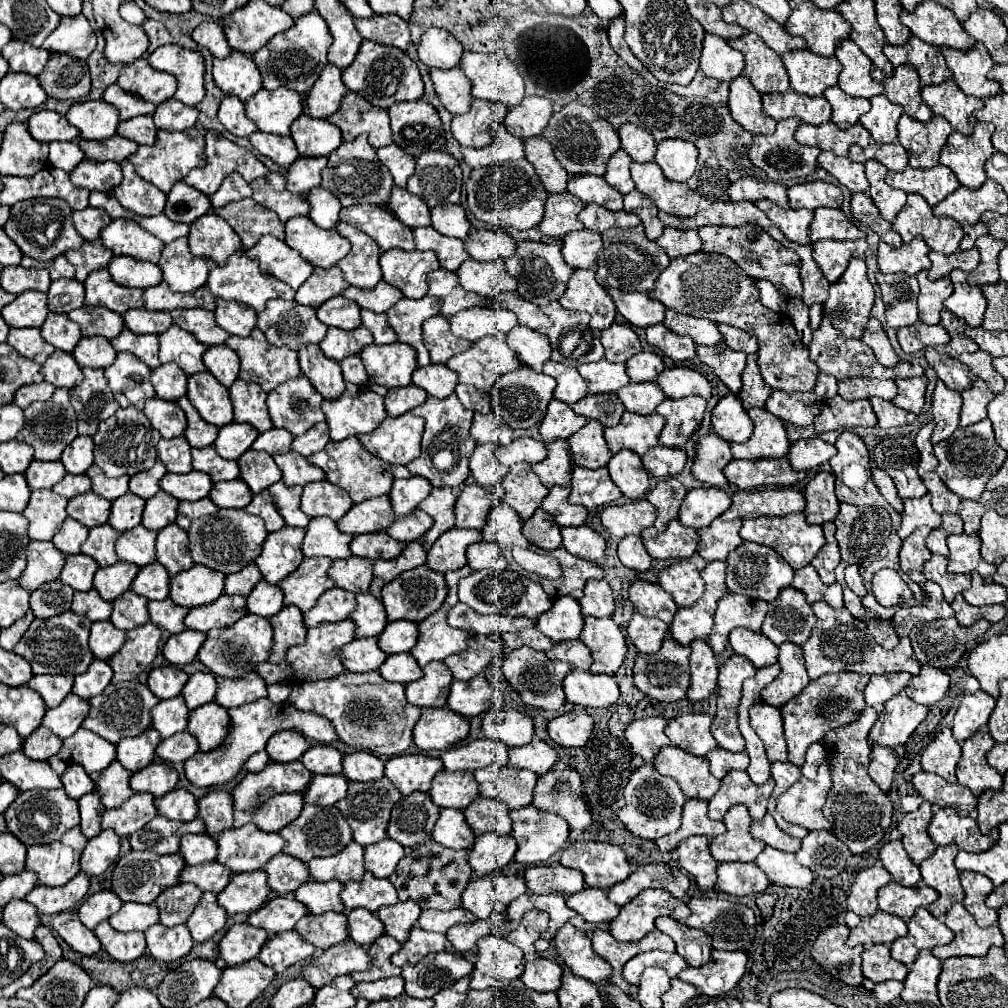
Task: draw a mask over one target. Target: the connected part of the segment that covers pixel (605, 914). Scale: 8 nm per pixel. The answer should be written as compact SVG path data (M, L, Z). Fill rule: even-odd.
M584 888L578 894L568 896L566 904L568 908L576 910L586 922L610 922L618 916L620 910L600 888Z

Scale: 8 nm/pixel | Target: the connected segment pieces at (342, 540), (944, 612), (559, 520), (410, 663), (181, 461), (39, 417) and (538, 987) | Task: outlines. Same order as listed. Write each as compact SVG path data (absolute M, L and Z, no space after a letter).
M312 518L306 528L306 538L302 544L304 556L326 556L332 560L350 558L350 542L354 536L338 530L336 522L330 518Z
M926 582L924 588L928 588L928 594L930 594L930 602L926 606L916 606L910 610L910 614L916 614L916 618L922 618L922 620L938 620L938 618L952 618L954 616L954 610L952 606L944 600L942 596L942 590L936 582Z
M554 486L548 496L542 500L542 508L552 514L554 522L558 526L580 526L586 522L588 510L584 506L574 506L568 502L570 488L564 486Z
M412 654L388 656L388 660L380 666L380 674L384 680L400 682L400 684L408 684L408 682L420 680L420 676L424 676L422 668L416 664Z
M184 436L160 440L158 442L158 458L164 462L168 472L176 474L188 474L192 472L192 456L190 456L190 444Z
M56 388L52 398L44 402L30 404L30 408L24 410L24 428L16 436L24 444L34 448L36 460L56 460L64 452L64 448L78 436L76 432L76 414L70 404L70 390L68 388Z
M540 956L532 962L526 962L524 974L520 978L536 992L556 992L560 988L562 972L562 966L552 956Z

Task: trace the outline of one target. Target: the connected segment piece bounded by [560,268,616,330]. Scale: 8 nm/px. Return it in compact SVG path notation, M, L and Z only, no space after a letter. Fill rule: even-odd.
M574 270L568 280L568 288L560 298L562 308L588 312L592 316L592 326L602 330L608 328L616 318L616 306L610 294L596 282L594 270Z

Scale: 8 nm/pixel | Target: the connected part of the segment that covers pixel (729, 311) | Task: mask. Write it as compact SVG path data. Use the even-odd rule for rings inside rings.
M690 254L682 258L674 258L670 266L658 276L654 290L648 292L650 298L660 300L666 308L672 308L682 314L690 314L696 318L708 318L716 324L730 324L746 330L748 334L758 338L758 364L766 384L774 390L782 392L808 392L816 384L816 374L820 368L812 364L808 358L808 348L796 336L792 328L792 320L788 316L770 312L760 304L754 280L738 268L736 262L720 256L720 254Z

